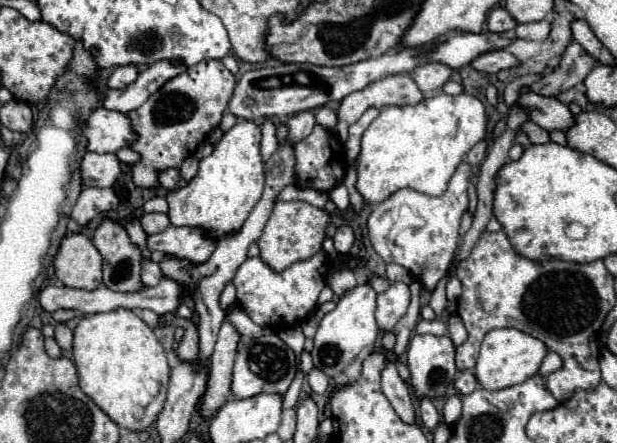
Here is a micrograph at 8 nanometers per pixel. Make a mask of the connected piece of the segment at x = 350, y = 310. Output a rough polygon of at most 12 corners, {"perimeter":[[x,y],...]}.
{"perimeter":[[345,291],[319,323],[311,353],[333,375],[377,341],[377,293]]}

